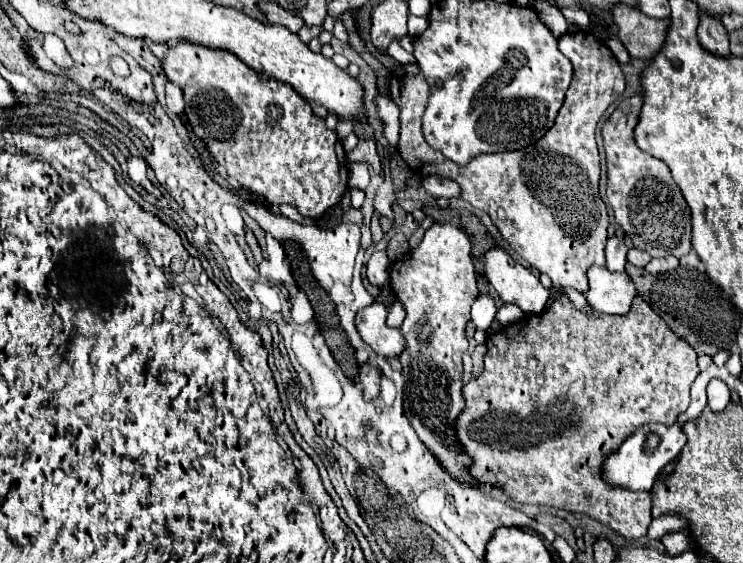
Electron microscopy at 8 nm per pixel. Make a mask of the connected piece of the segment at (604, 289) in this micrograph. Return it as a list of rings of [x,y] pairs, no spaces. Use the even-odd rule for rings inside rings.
[[[592,266],[588,270],[588,280],[590,290],[586,292],[586,298],[594,310],[618,316],[628,314],[638,290],[626,272],[610,272],[606,268]]]

